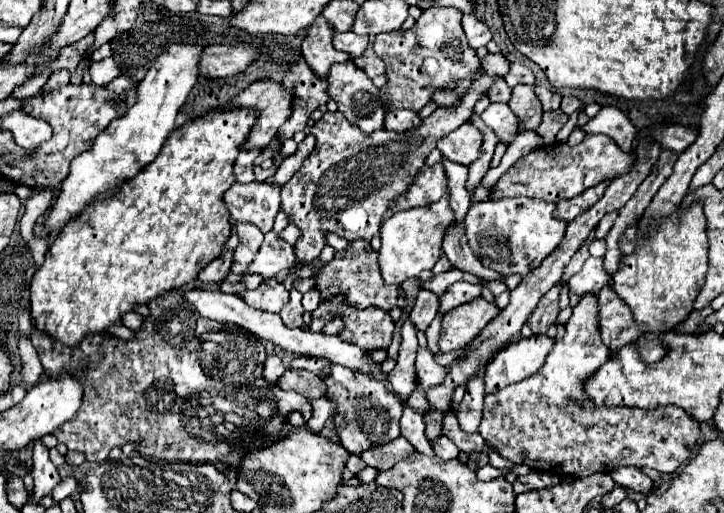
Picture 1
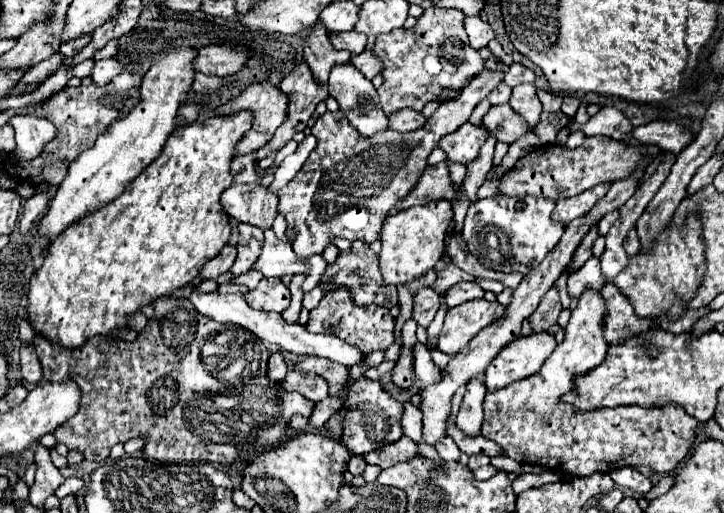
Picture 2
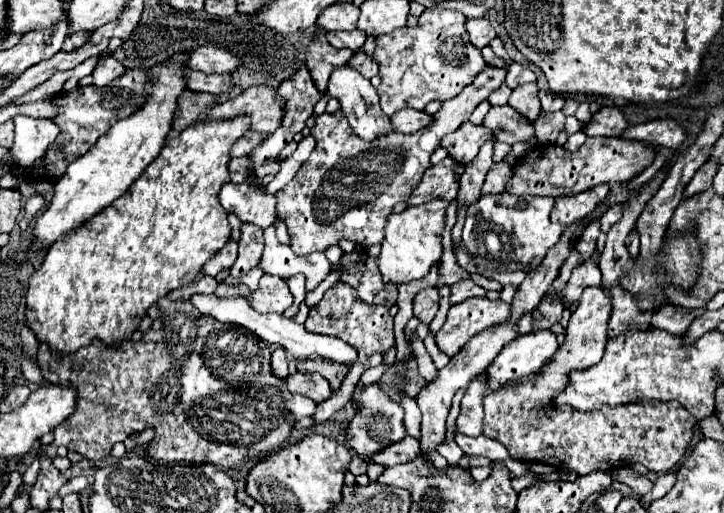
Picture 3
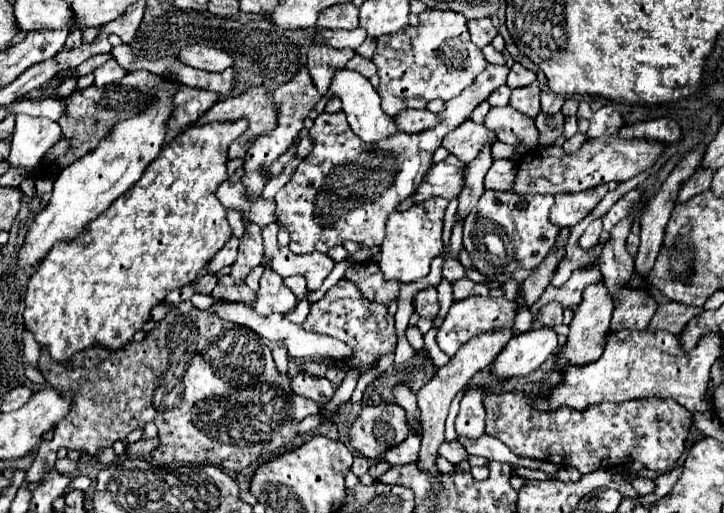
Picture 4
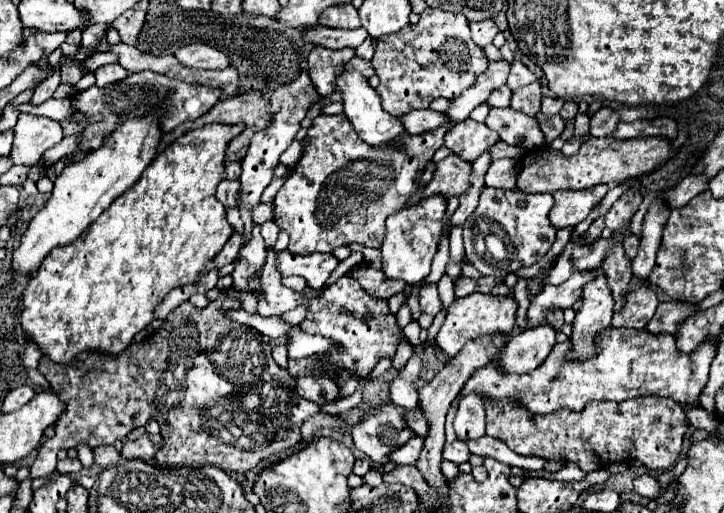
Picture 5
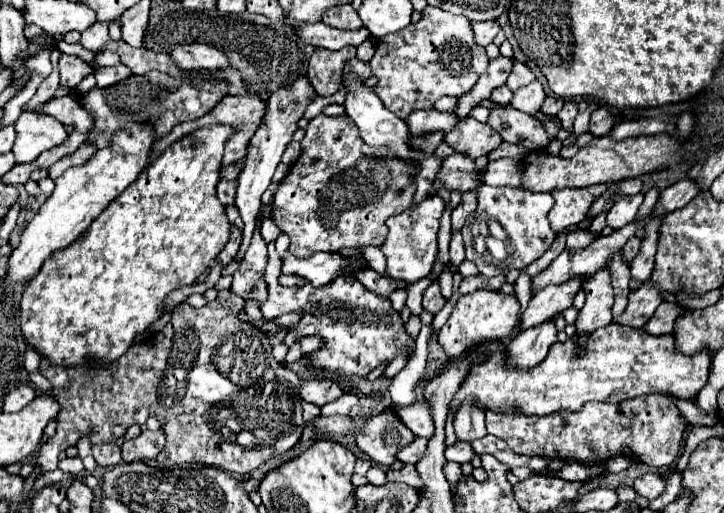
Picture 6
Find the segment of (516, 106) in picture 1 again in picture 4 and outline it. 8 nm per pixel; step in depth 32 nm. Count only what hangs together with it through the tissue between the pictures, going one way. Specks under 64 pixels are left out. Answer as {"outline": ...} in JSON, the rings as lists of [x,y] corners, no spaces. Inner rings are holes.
{"outline":[[[538,82],[512,90],[510,106],[528,118],[536,118],[540,112],[540,88]]]}

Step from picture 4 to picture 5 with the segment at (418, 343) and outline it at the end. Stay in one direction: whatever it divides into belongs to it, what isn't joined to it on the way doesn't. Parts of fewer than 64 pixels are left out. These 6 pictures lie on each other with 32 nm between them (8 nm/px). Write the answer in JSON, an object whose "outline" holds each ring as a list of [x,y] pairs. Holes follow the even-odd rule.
{"outline":[[[410,321],[410,323],[403,329],[403,334],[408,338],[414,348],[420,346],[420,331],[421,327],[418,321]]]}

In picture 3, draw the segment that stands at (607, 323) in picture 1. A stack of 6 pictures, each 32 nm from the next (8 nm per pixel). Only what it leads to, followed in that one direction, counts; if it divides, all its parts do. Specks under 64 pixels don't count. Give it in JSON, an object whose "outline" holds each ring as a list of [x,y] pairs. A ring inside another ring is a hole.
{"outline":[[[620,286],[616,288],[606,288],[606,296],[610,296],[612,312],[608,320],[608,338],[616,338],[624,332],[630,330],[648,330],[650,328],[650,312],[640,312],[636,306],[636,300],[628,294],[622,292]]]}

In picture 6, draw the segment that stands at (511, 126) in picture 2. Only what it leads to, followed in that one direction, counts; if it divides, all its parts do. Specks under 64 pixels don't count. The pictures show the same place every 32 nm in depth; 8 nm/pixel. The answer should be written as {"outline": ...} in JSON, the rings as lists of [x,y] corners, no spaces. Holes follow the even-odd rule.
{"outline":[[[492,108],[486,122],[502,136],[504,142],[522,144],[528,150],[542,150],[550,144],[542,122],[514,108]]]}

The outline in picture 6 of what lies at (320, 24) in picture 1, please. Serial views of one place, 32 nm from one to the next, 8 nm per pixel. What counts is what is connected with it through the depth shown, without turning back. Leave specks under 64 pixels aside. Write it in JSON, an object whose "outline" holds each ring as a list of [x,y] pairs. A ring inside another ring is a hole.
{"outline":[[[346,46],[336,52],[326,48],[316,48],[310,56],[310,66],[308,66],[308,78],[314,90],[320,96],[332,96],[340,88],[344,64],[352,58],[356,58],[354,46]]]}

